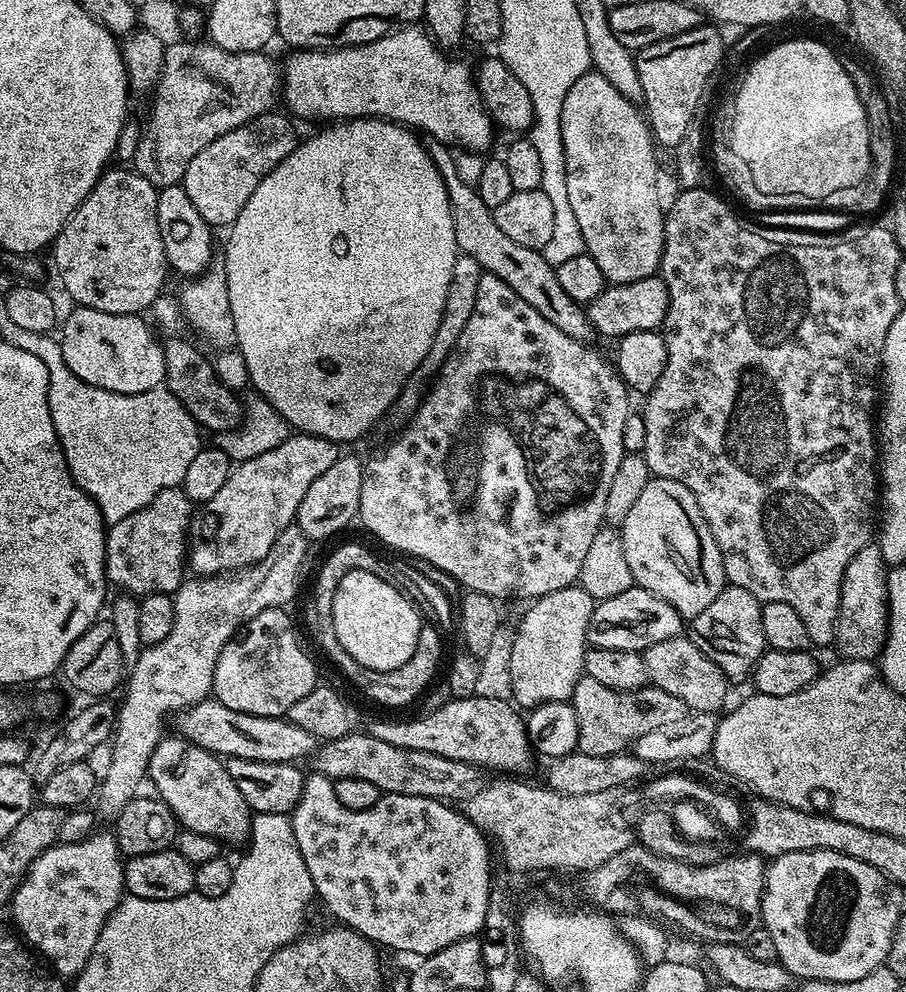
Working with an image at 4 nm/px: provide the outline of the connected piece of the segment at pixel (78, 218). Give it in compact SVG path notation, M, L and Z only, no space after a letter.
M114 168L101 175L94 190L67 220L50 253L65 290L79 307L134 316L147 313L165 291L166 261L156 209L158 190L141 172Z

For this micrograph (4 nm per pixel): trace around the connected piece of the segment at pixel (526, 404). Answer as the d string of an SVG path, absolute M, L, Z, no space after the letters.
M485 272L482 282L478 282L474 314L470 314L470 322L466 322L466 330L462 330L462 338L458 338L450 362L442 365L436 373L430 384L432 389L429 392L427 389L420 407L407 421L408 429L385 452L367 461L362 478L359 523L364 523L366 531L373 532L396 554L433 564L438 571L453 576L461 584L461 589L470 592L497 598L521 596L524 602L531 602L546 594L554 594L554 590L573 587L579 581L582 562L594 542L594 534L598 534L605 523L604 510L606 497L610 494L610 482L614 482L618 462L622 462L626 454L622 446L622 429L630 411L630 392L622 386L619 372L588 347L592 346L583 340L570 338L570 334L558 330L554 322L542 318L530 302L522 302L522 298L518 298L518 294L514 294L502 278L494 278L494 274Z

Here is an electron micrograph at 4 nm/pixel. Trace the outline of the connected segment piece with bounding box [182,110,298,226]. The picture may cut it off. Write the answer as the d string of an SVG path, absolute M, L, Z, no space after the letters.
M276 110L263 112L250 122L214 138L214 142L210 142L206 150L194 154L194 162L186 166L182 186L186 194L190 194L190 202L194 202L194 210L202 214L208 225L232 225L250 194L258 190L258 182L296 149L298 135L292 129L293 121L278 113Z

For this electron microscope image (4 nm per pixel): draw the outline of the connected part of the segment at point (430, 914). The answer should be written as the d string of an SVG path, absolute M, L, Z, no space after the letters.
M312 772L305 775L302 786L302 798L298 798L296 809L290 813L294 826L294 839L298 842L298 850L302 850L302 862L306 862L306 870L310 870L310 878L314 882L314 890L318 900L328 907L328 912L333 916L333 921L353 928L359 936L364 936L381 949L393 948L396 952L409 952L412 956L427 958L433 956L438 950L446 950L454 942L462 942L466 938L476 936L486 922L486 910L490 902L490 894L494 887L492 881L492 856L488 853L490 841L474 822L464 817L463 811L456 812L451 803L425 796L407 796L394 794L393 796L381 795L380 801L370 810L346 810L342 802L338 802L338 794L334 794L334 783L322 774Z

